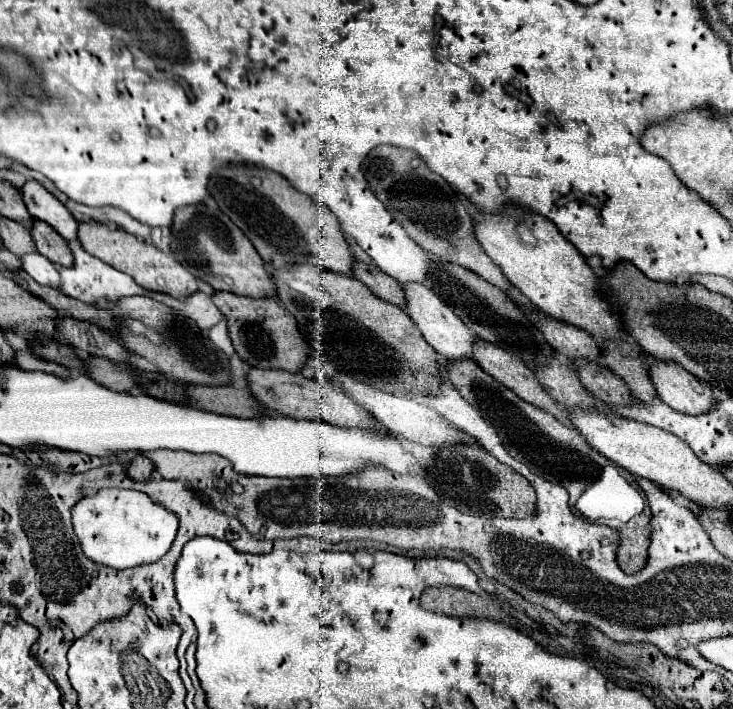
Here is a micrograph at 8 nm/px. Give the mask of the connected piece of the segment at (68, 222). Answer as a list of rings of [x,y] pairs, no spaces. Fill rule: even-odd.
[[[29,179],[21,187],[21,195],[29,213],[35,219],[49,223],[67,241],[77,239],[77,221],[67,211],[67,207],[53,193],[49,193],[43,185]]]

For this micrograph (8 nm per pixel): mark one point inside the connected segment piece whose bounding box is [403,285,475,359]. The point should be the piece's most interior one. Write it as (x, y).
(443, 330)

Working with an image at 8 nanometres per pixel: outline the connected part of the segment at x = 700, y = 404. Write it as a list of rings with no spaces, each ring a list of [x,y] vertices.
[[[655,361],[649,365],[649,379],[663,403],[681,413],[699,415],[711,409],[713,393],[709,383],[701,383],[675,361]]]

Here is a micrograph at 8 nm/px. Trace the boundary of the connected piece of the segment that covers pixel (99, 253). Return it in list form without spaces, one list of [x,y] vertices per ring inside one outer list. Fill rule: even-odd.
[[[81,221],[79,223],[79,241],[85,251],[89,251],[93,257],[113,265],[115,269],[131,275],[141,287],[149,291],[161,291],[169,293],[173,297],[187,297],[193,291],[197,291],[195,277],[183,269],[169,253],[157,249],[155,245],[141,241],[137,237],[131,237],[131,233],[125,233],[121,227],[109,227],[107,223],[99,221]]]

